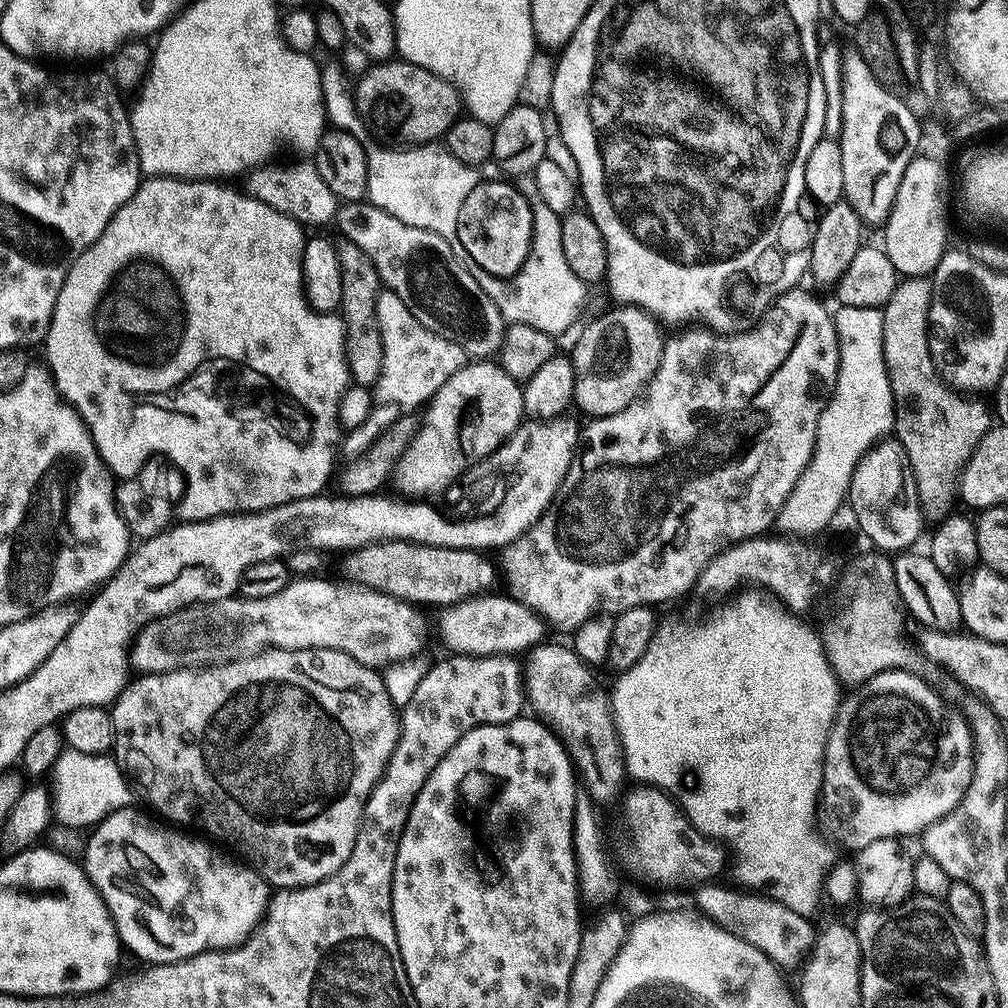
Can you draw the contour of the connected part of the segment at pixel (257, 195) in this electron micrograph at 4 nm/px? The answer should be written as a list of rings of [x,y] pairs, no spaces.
[[[292,164],[289,168],[268,168],[261,166],[247,173],[246,191],[255,200],[286,214],[302,226],[308,224],[329,224],[335,221],[338,211],[336,192],[324,181],[324,176],[312,164]]]

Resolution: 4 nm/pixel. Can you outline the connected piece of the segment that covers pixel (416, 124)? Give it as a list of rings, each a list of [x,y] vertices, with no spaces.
[[[389,58],[383,62],[371,65],[373,68],[354,84],[354,99],[356,108],[360,112],[360,118],[369,129],[381,132],[389,136],[389,141],[399,142],[404,146],[428,146],[439,141],[446,129],[454,121],[461,119],[462,101],[460,92],[448,80],[436,76],[430,70],[426,70],[417,64],[411,64],[408,60]]]

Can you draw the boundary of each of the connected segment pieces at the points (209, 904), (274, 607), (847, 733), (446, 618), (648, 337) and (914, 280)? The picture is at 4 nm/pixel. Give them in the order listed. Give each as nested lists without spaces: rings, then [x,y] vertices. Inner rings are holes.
[[[136,806],[119,808],[118,811],[111,812],[107,818],[91,829],[82,855],[84,873],[90,878],[94,877],[109,906],[116,907],[117,904],[124,912],[131,910],[132,872],[136,875],[141,890],[152,899],[152,905],[142,909],[140,917],[136,920],[136,936],[130,937],[129,940],[127,937],[127,951],[129,948],[138,959],[144,960],[140,962],[151,966],[173,964],[175,960],[185,960],[187,956],[196,956],[199,952],[214,952],[243,944],[268,909],[269,884],[243,863],[235,859],[227,860],[223,856],[225,853],[207,839],[195,840],[192,837],[195,835],[177,830],[153,818],[147,811],[144,812],[139,812]]]
[[[293,579],[282,590],[278,590],[278,594],[270,594],[270,598],[210,600],[207,604],[192,604],[168,616],[159,616],[136,633],[130,645],[131,667],[133,664],[137,668],[135,671],[140,674],[174,672],[180,668],[211,668],[218,664],[246,660],[270,648],[342,650],[367,668],[377,670],[420,656],[418,654],[423,650],[424,639],[428,636],[428,624],[419,607],[368,588],[365,584],[339,584],[336,580],[316,579]]]
[[[893,670],[879,672],[874,678],[867,680],[865,684],[857,684],[852,692],[843,697],[840,707],[836,709],[836,717],[832,723],[832,729],[828,735],[828,741],[824,743],[824,773],[820,779],[820,795],[818,797],[818,824],[824,827],[828,836],[833,836],[844,848],[859,850],[879,839],[897,839],[904,836],[919,837],[928,827],[938,822],[943,816],[950,814],[962,802],[966,790],[972,781],[973,768],[973,725],[956,708],[951,708],[926,681],[923,675],[907,670]]]
[[[511,594],[496,595],[475,596],[471,600],[464,600],[461,604],[445,607],[441,611],[444,613],[440,616],[440,632],[444,635],[444,642],[448,646],[449,653],[461,656],[506,656],[524,654],[535,648],[536,645],[545,643],[546,621],[543,616],[539,616],[533,608],[527,608],[522,601]]]
[[[615,306],[609,312],[601,314],[597,320],[592,320],[584,328],[584,333],[576,340],[576,345],[570,351],[570,359],[574,366],[575,407],[585,412],[585,417],[613,416],[618,410],[626,410],[634,401],[639,400],[648,383],[654,378],[664,353],[665,329],[661,321],[651,312],[635,306]]]
[[[910,276],[901,279],[896,285],[894,294],[890,294],[884,303],[884,322],[882,324],[882,344],[886,358],[886,370],[890,378],[892,397],[896,403],[895,439],[906,450],[906,458],[910,458],[910,470],[914,474],[914,482],[920,499],[920,509],[928,522],[939,522],[946,516],[953,515],[955,504],[958,504],[958,481],[964,463],[972,457],[978,442],[993,427],[994,412],[983,404],[976,394],[965,394],[952,385],[947,384],[940,371],[934,366],[934,358],[930,354],[928,341],[928,315],[932,305],[932,281],[928,276]]]

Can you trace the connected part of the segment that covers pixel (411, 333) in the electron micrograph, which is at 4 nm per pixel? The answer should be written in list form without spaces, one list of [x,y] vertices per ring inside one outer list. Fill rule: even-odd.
[[[381,287],[376,309],[384,357],[382,374],[374,386],[374,400],[384,409],[381,412],[380,409],[373,410],[366,422],[362,422],[362,426],[351,429],[343,437],[343,451],[348,451],[352,458],[367,452],[398,416],[415,413],[421,406],[427,405],[432,395],[440,389],[440,381],[458,374],[466,362],[464,349],[459,344],[434,334],[434,330],[426,330],[426,326],[422,326],[422,322],[418,322],[418,318],[406,310],[406,302],[402,302],[402,298],[398,298],[398,294],[388,288]]]

